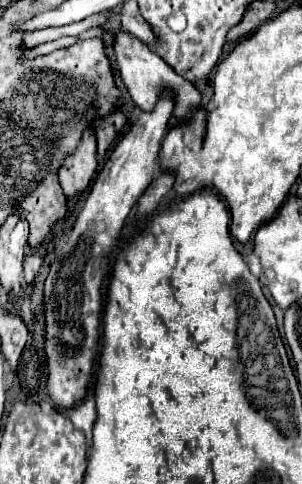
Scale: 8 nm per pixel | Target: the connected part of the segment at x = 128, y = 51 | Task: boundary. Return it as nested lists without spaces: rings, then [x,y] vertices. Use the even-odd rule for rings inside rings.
[[[117,32],[115,38],[115,54],[117,54],[117,62],[119,62],[119,72],[121,78],[133,98],[133,102],[145,110],[151,112],[157,104],[157,100],[165,94],[171,94],[175,100],[175,108],[173,108],[173,118],[175,120],[185,120],[191,112],[195,112],[201,106],[201,94],[199,90],[185,80],[183,76],[179,76],[163,58],[159,58],[159,54],[155,54],[153,50],[149,50],[149,46],[145,46],[141,40],[133,38],[127,32]]]

